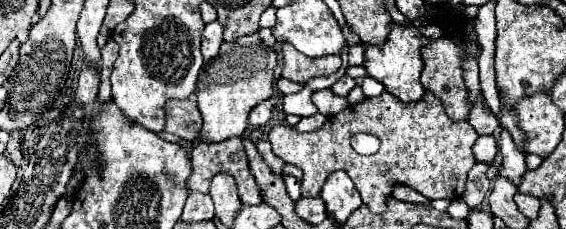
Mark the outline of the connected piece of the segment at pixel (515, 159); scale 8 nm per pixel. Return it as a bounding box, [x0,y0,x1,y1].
[499,127,525,187]

